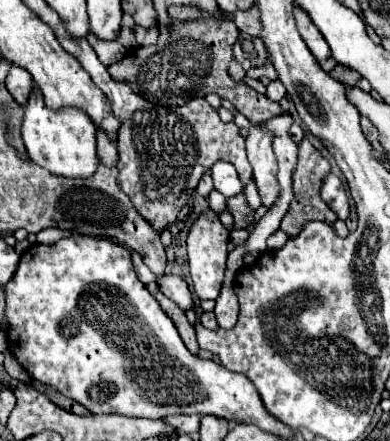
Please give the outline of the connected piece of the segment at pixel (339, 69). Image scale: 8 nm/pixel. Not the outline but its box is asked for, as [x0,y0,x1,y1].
[331,65,361,85]

